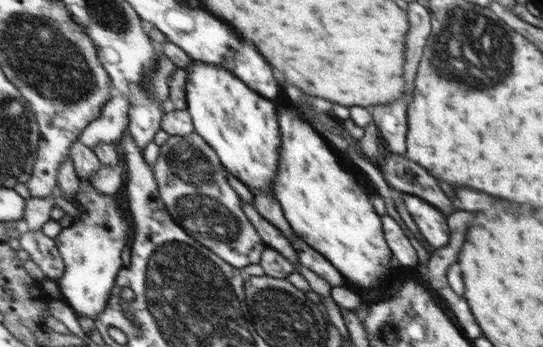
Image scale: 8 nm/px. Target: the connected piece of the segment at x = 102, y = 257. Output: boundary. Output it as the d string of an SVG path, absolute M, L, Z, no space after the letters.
M80 178L78 195L75 203L79 208L81 216L75 217L74 222L63 228L56 236L56 246L64 261L64 274L57 280L62 300L67 303L76 313L91 319L96 319L108 305L112 290L115 289L116 278L123 269L121 252L125 246L131 243L132 224L127 212L127 202L116 199L114 195L99 193L89 182L88 178Z

